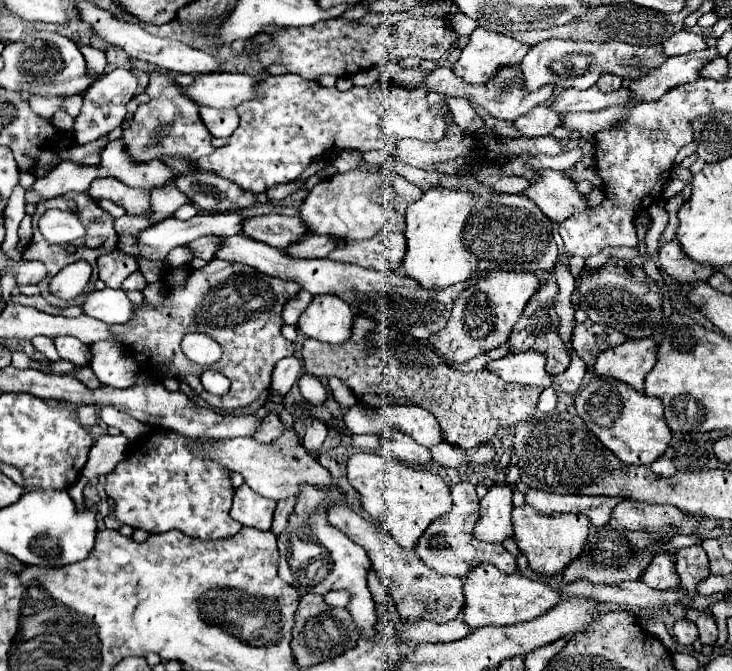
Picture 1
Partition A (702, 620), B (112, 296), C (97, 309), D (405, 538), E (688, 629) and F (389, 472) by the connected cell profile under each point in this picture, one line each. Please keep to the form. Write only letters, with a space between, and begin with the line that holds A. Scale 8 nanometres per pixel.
A
B C
D F
E

